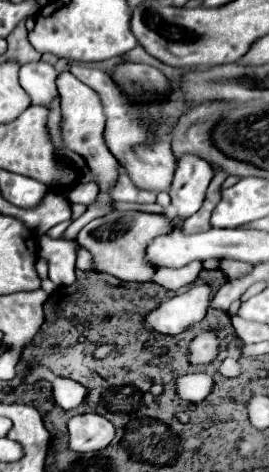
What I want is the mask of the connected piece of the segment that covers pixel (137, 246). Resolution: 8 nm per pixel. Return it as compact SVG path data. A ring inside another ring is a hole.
M111 213L107 217L95 219L87 223L79 235L77 241L93 253L97 271L109 273L121 281L151 281L155 269L145 265L145 245L161 233L173 231L171 219L165 215L149 215L149 213Z

